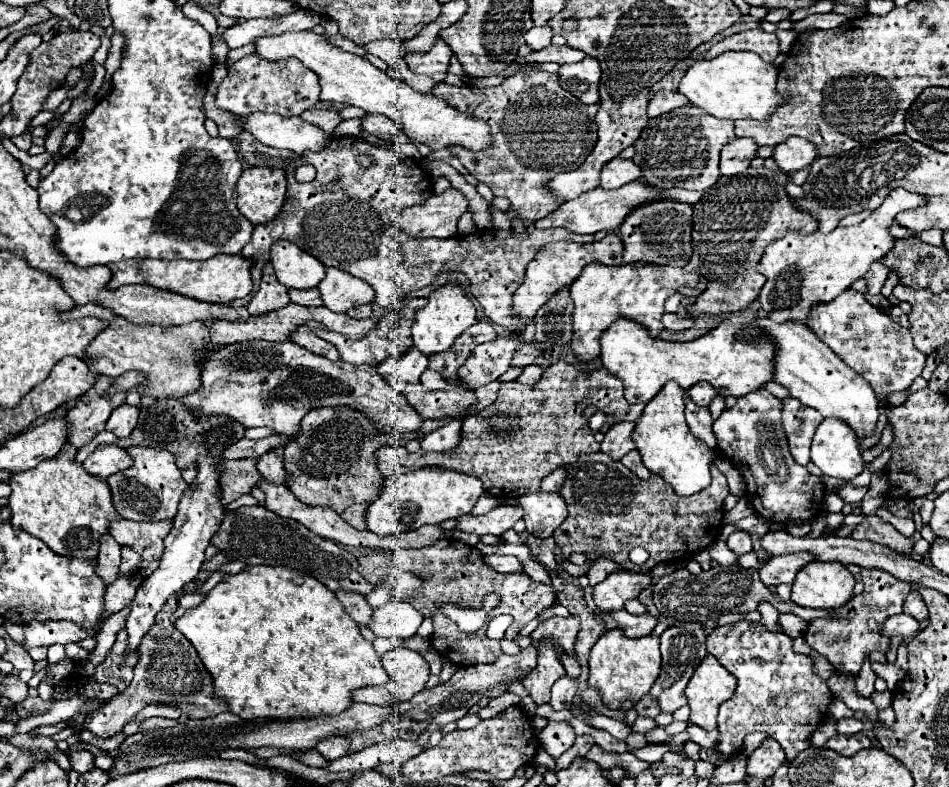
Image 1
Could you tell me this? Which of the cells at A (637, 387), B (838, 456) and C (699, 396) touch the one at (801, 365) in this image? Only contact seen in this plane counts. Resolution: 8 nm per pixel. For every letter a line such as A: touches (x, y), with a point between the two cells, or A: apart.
A: touches (775, 346)
B: touches (845, 422)
C: apart

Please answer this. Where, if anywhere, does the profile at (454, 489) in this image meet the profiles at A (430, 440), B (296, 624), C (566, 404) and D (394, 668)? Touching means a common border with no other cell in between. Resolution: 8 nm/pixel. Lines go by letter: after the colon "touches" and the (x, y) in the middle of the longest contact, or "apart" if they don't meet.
A: apart
B: apart
C: touches (445, 468)
D: apart

